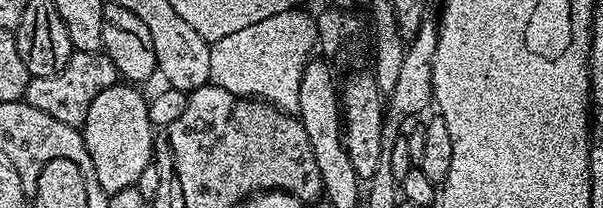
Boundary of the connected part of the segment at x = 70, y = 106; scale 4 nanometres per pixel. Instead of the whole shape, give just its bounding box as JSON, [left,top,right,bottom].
[26,51,118,128]

